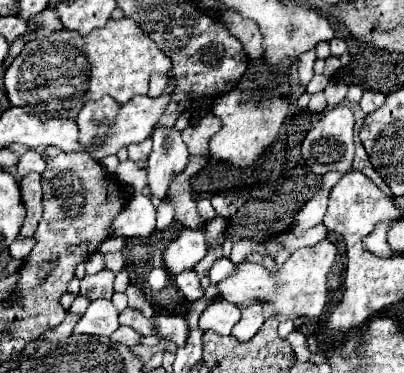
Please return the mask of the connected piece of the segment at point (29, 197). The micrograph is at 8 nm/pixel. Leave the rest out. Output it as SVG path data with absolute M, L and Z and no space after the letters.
M40 174L26 176L20 182L20 194L22 202L26 206L26 218L20 228L20 238L32 238L36 232L36 226L42 218L42 186L40 186Z

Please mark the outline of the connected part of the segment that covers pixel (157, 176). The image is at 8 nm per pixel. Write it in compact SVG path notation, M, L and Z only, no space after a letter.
M156 128L152 134L154 148L148 158L148 186L154 196L164 198L170 182L188 164L188 148L176 128Z

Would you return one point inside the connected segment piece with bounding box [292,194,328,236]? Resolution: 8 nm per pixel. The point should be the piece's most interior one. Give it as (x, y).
(312, 214)

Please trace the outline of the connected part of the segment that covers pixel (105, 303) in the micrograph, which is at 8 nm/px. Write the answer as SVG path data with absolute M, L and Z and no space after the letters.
M96 300L82 314L72 334L86 336L110 336L118 328L118 310L110 300Z

